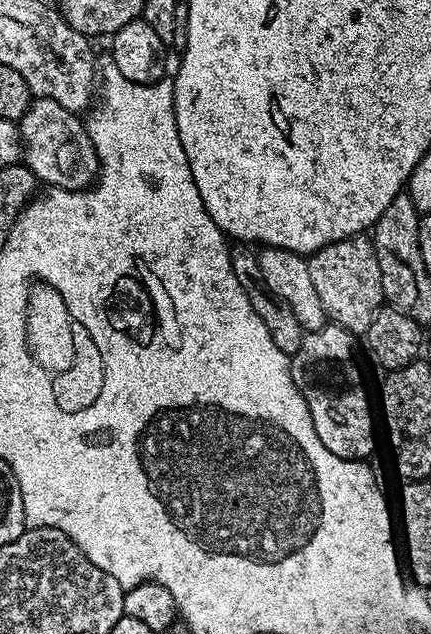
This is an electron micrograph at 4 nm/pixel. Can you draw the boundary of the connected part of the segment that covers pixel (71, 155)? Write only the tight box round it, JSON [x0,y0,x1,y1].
[19,97,99,190]

